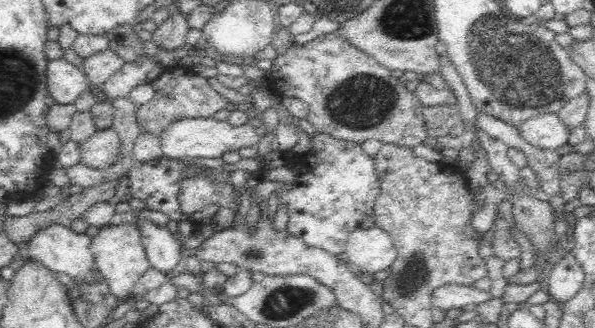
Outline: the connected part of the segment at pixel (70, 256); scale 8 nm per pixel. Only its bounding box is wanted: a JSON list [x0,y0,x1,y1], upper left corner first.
[26,224,97,281]

